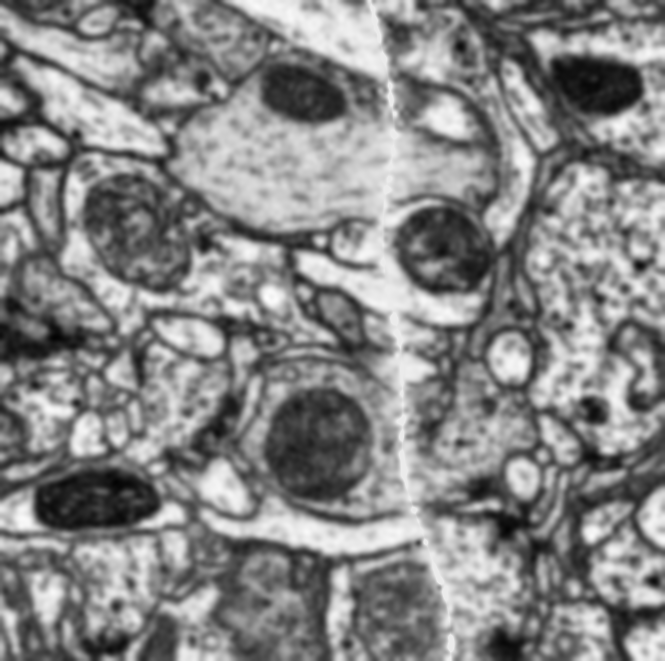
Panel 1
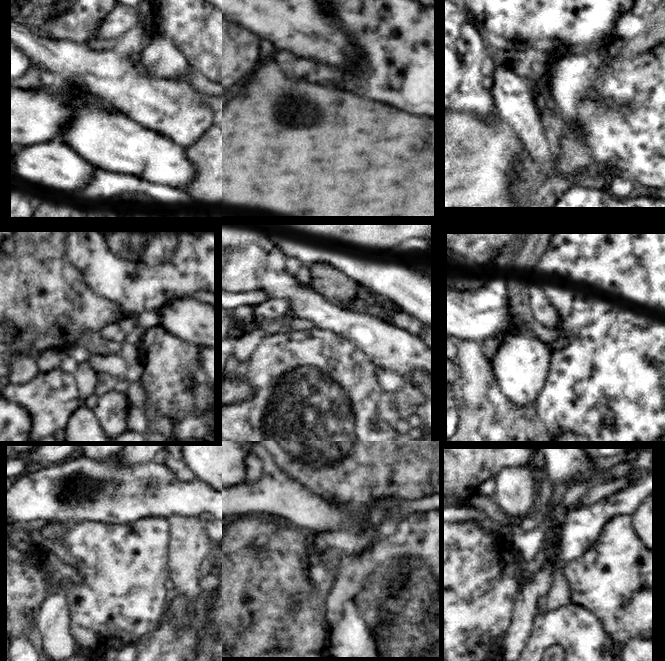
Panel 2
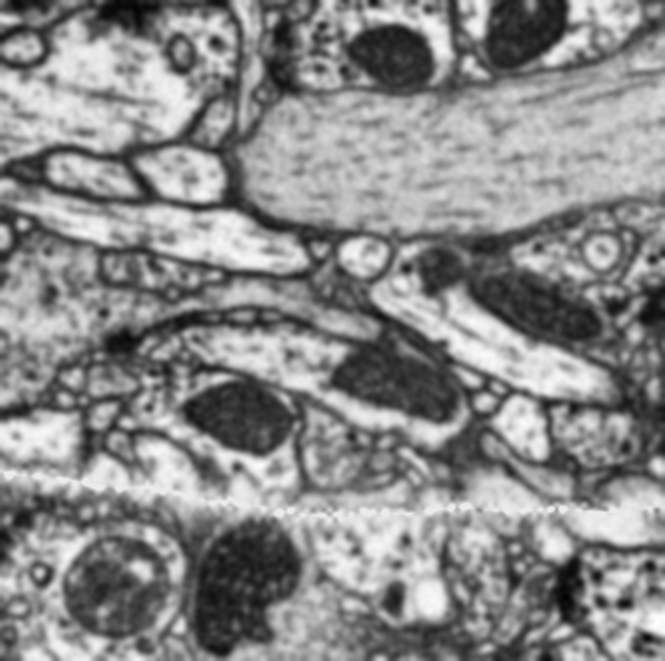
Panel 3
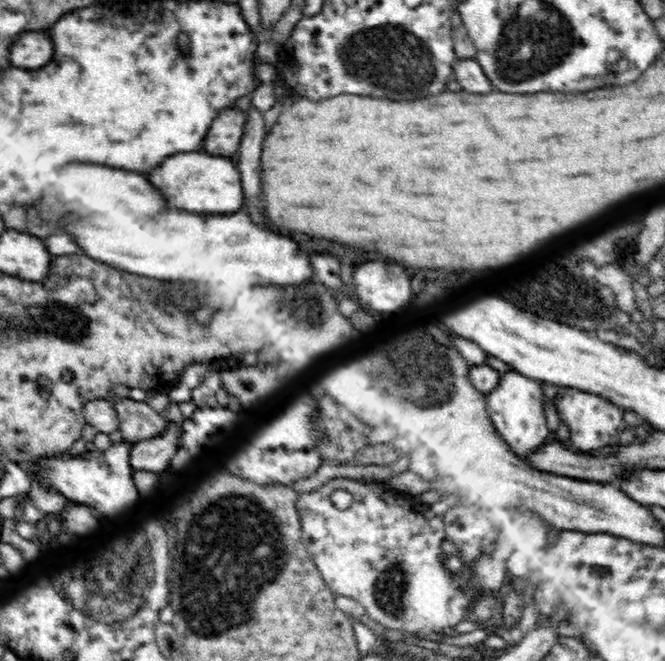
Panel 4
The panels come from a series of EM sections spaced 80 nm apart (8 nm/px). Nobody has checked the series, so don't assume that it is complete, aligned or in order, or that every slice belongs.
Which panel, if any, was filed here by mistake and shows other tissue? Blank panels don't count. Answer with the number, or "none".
none

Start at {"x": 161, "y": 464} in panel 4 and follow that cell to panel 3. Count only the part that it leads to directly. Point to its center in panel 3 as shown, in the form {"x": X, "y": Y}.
{"x": 100, "y": 416}

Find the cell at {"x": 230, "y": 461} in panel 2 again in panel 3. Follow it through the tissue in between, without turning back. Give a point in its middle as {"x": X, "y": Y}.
{"x": 164, "y": 460}

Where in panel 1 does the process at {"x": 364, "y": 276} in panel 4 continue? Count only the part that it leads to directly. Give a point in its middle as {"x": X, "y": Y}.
{"x": 356, "y": 245}

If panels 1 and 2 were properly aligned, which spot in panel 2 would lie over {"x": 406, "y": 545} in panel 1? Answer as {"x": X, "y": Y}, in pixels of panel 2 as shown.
{"x": 400, "y": 522}

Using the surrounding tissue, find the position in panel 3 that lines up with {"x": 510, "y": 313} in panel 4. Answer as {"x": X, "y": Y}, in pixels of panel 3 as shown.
{"x": 528, "y": 348}

